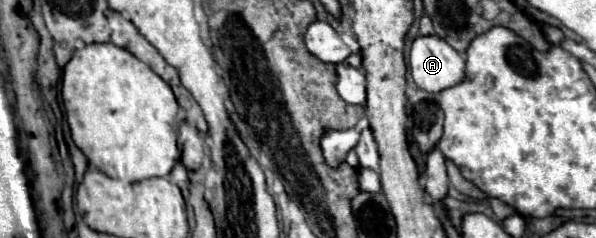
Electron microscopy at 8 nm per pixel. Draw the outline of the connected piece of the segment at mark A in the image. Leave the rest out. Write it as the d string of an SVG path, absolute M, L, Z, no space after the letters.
M418 36L410 50L410 74L418 88L438 94L464 80L466 62L460 52L436 36Z

